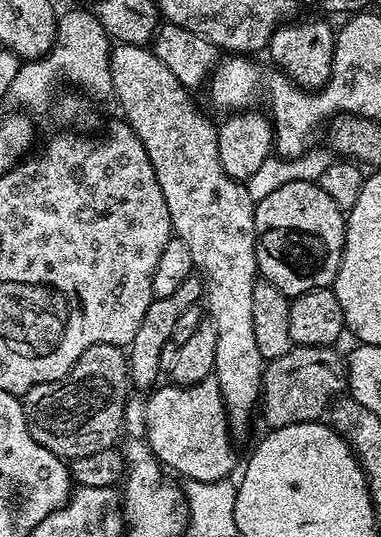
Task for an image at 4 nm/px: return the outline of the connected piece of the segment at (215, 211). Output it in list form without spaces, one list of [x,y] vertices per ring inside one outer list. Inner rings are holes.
[[[113,44],[110,55],[110,79],[112,93],[120,104],[123,120],[138,135],[146,147],[146,155],[154,167],[158,187],[166,199],[170,211],[172,231],[190,247],[190,259],[195,272],[202,278],[202,293],[208,297],[207,320],[212,322],[218,345],[214,347],[214,376],[222,391],[224,409],[228,413],[228,424],[233,434],[239,435],[248,429],[252,409],[257,408],[262,397],[264,380],[264,356],[258,351],[254,339],[254,283],[258,279],[256,267],[256,201],[248,194],[249,186],[236,181],[222,167],[218,159],[218,125],[211,121],[192,102],[193,94],[185,89],[174,74],[162,64],[162,59],[151,48],[142,45]]]

